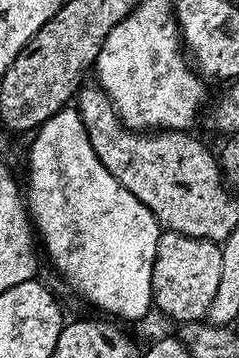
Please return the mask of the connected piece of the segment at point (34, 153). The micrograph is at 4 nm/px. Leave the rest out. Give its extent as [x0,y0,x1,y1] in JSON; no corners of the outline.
[26,107,162,321]

